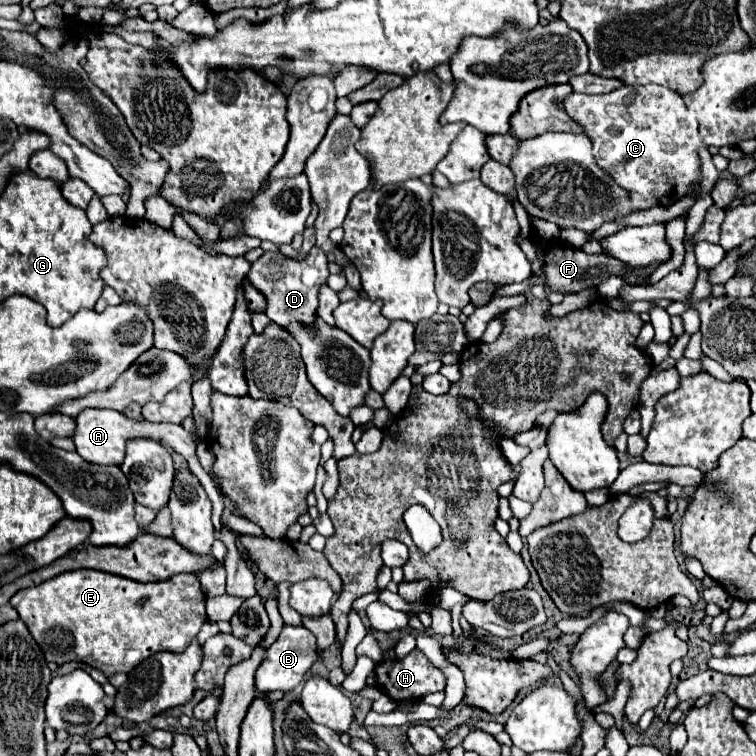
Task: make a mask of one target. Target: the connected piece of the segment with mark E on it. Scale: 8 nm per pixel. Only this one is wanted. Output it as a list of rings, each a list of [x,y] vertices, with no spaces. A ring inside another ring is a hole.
[[[70,570],[12,596],[12,606],[18,610],[34,640],[40,644],[48,662],[58,666],[72,660],[84,662],[102,670],[106,676],[116,672],[130,672],[136,664],[162,650],[182,652],[208,620],[204,604],[206,596],[200,588],[198,576],[194,574],[178,574],[164,582],[142,584],[98,570]]]

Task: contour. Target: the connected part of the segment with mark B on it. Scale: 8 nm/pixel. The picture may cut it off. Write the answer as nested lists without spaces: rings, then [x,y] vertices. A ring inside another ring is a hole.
[[[284,624],[282,634],[278,640],[268,648],[262,664],[256,670],[256,688],[262,692],[272,692],[272,690],[294,690],[306,676],[306,672],[312,668],[312,664],[318,660],[318,646],[316,646],[316,636],[302,628],[302,626],[288,626]]]

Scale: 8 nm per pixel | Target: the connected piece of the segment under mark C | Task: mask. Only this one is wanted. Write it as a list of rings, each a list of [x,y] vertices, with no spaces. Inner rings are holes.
[[[658,84],[650,86],[620,86],[608,94],[570,94],[564,100],[564,112],[570,120],[582,126],[582,132],[592,140],[592,156],[596,158],[598,166],[614,178],[630,196],[630,202],[638,210],[648,210],[652,206],[672,206],[680,198],[684,198],[694,184],[702,182],[700,172],[700,156],[698,150],[702,146],[709,147],[702,142],[700,124],[694,112],[682,104],[680,94],[662,88]]]

